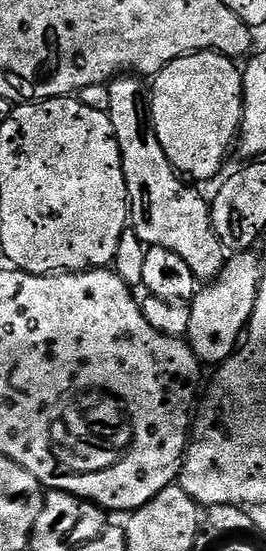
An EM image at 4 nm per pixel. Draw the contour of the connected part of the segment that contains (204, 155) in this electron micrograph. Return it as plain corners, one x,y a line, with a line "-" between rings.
199,50
192,54
184,54
182,58
171,60
155,75
151,82
151,116
155,124
155,136
159,136
159,144
163,144
163,152
167,152
167,160
186,179
213,178
221,170
229,149
234,149
241,129
243,116
243,74
234,59
215,50

